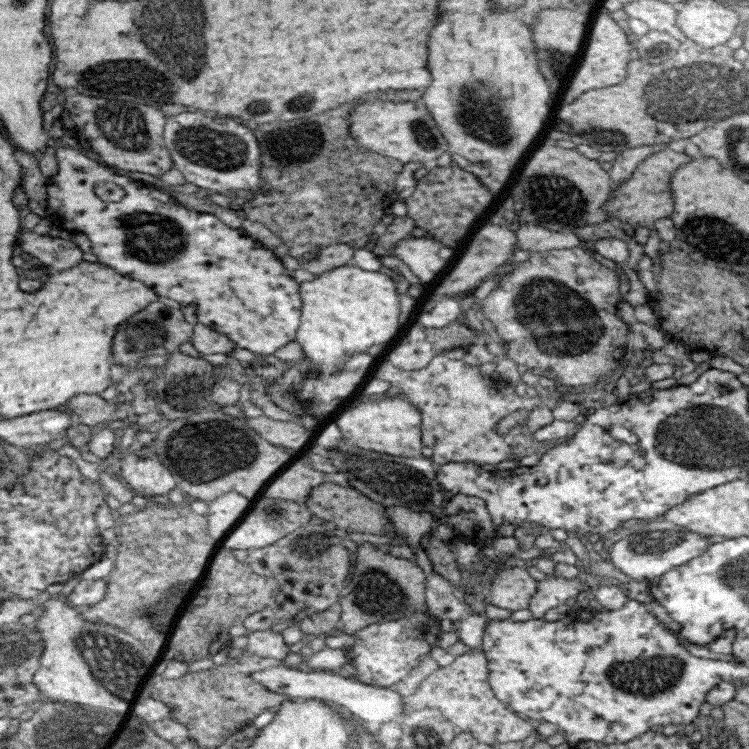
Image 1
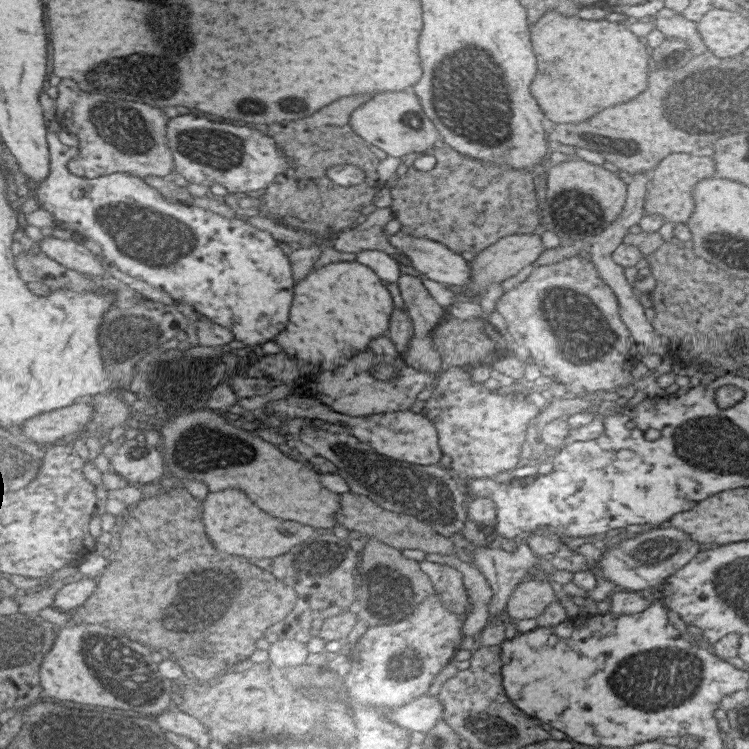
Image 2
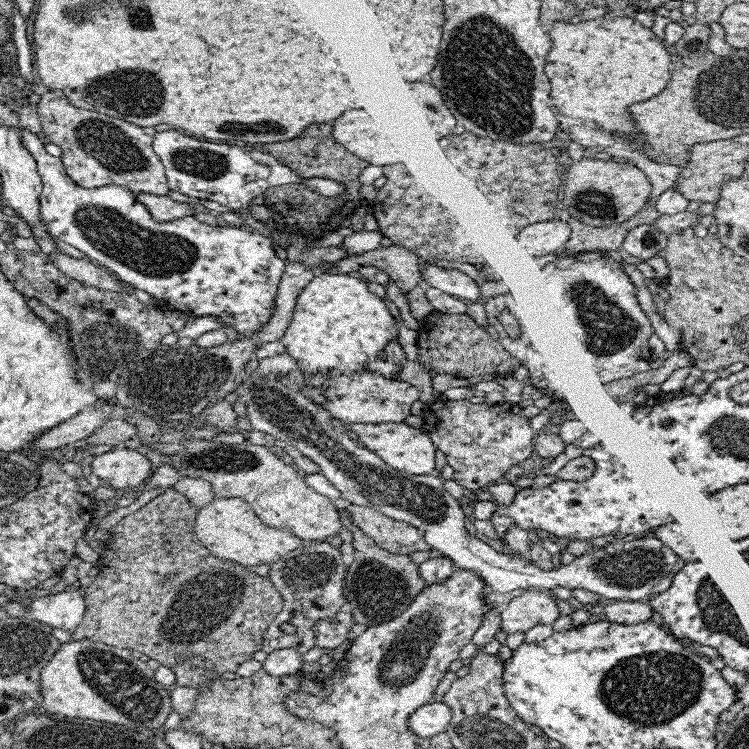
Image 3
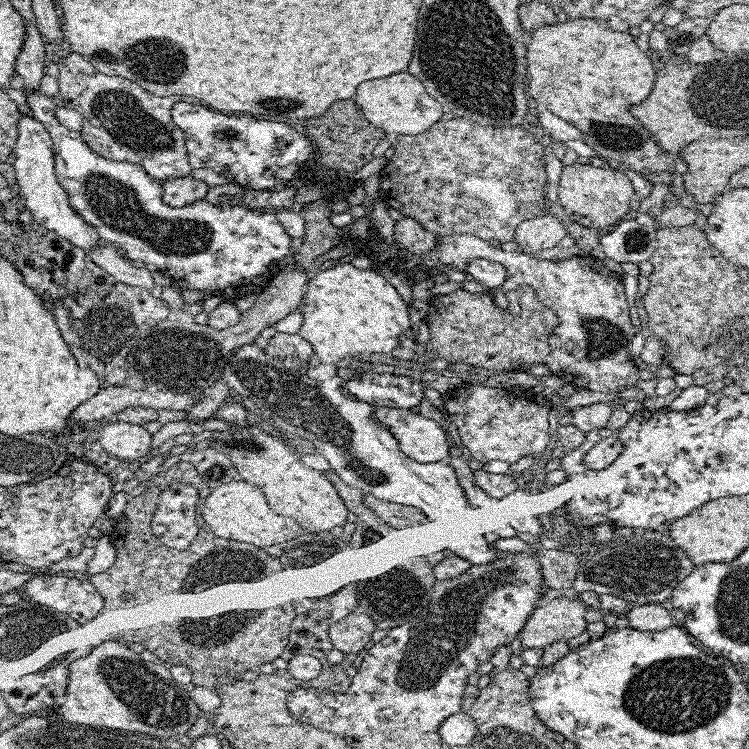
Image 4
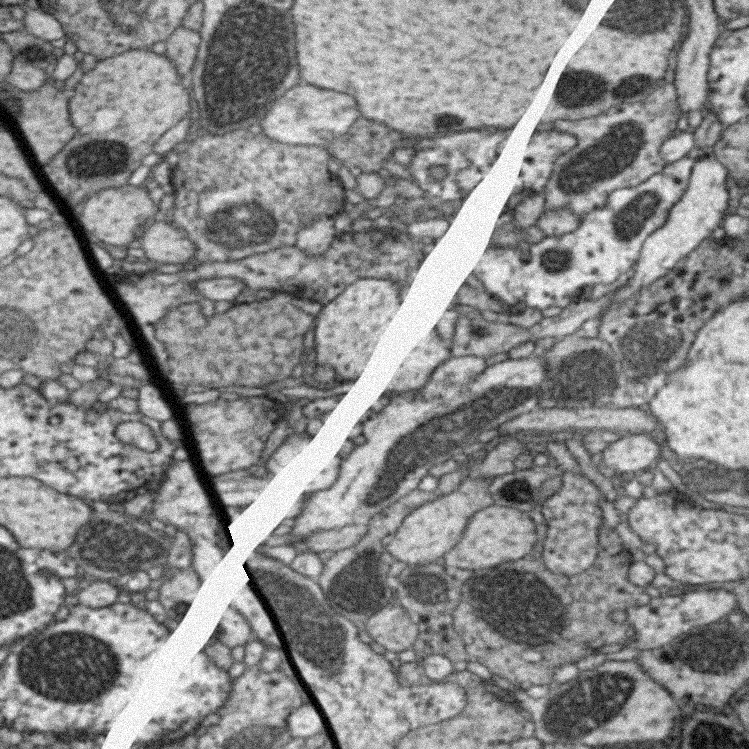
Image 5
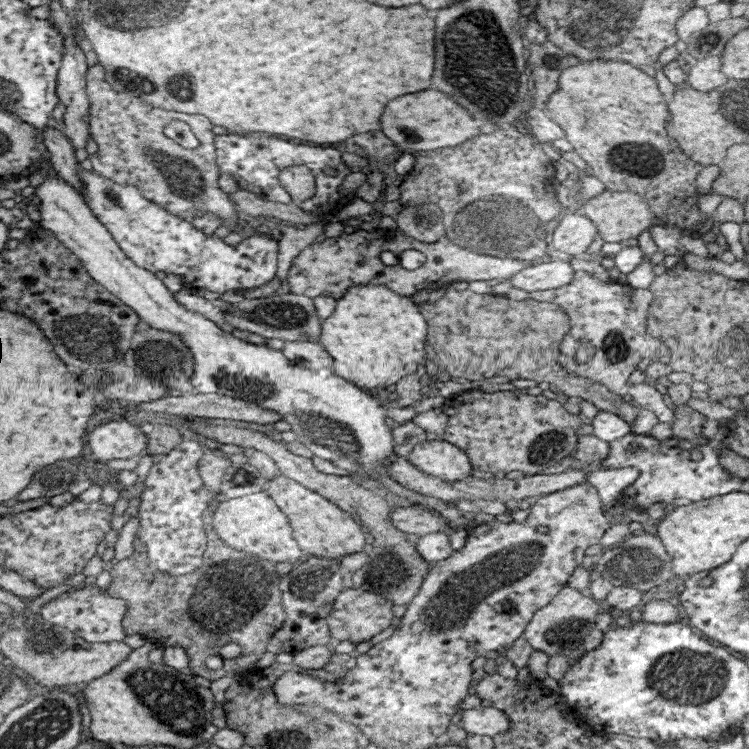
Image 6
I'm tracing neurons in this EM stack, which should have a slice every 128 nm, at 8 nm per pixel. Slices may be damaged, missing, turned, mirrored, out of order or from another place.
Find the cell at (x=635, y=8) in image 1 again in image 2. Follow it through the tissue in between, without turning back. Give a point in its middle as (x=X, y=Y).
(x=677, y=26)

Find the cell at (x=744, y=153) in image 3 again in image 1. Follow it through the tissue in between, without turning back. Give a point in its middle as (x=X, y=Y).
(x=645, y=197)

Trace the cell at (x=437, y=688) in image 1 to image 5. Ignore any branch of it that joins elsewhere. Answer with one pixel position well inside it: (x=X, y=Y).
(x=252, y=730)

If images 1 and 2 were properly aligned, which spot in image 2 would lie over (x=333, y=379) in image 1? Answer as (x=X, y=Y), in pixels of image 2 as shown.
(x=319, y=370)

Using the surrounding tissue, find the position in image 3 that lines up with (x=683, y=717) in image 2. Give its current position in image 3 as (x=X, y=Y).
(x=670, y=726)

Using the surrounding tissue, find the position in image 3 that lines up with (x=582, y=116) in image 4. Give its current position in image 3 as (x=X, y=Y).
(x=601, y=122)

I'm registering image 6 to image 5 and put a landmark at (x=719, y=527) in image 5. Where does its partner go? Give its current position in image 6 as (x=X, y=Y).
(x=33, y=520)

